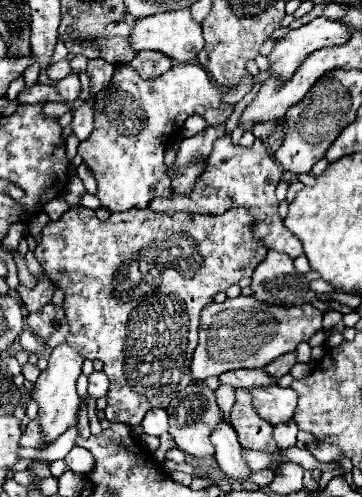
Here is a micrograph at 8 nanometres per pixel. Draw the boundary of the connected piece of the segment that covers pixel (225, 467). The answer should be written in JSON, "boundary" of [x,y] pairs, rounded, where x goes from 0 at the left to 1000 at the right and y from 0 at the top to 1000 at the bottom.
{"boundary":[[[616,841],[599,853],[599,861],[583,869],[583,889],[594,897],[594,926],[633,962],[682,966],[693,958],[693,946],[671,930],[669,897],[627,841]]]}

